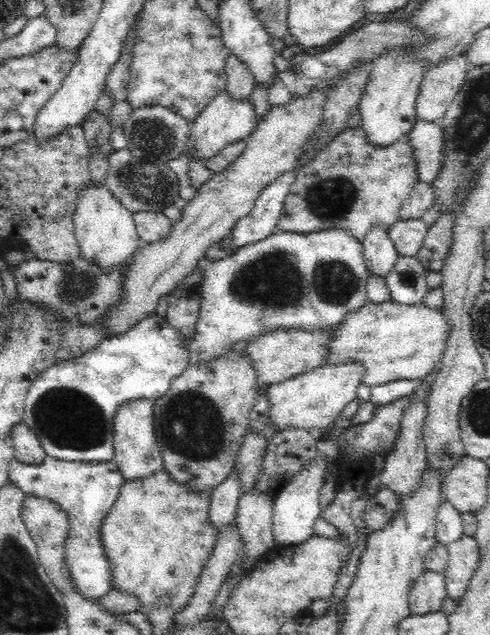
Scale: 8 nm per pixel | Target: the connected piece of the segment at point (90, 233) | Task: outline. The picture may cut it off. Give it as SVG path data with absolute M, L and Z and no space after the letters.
M91 184L80 188L76 196L76 212L73 229L79 244L79 256L95 261L102 269L114 268L116 264L130 264L133 255L143 245L135 227L133 213L112 196L107 184Z

